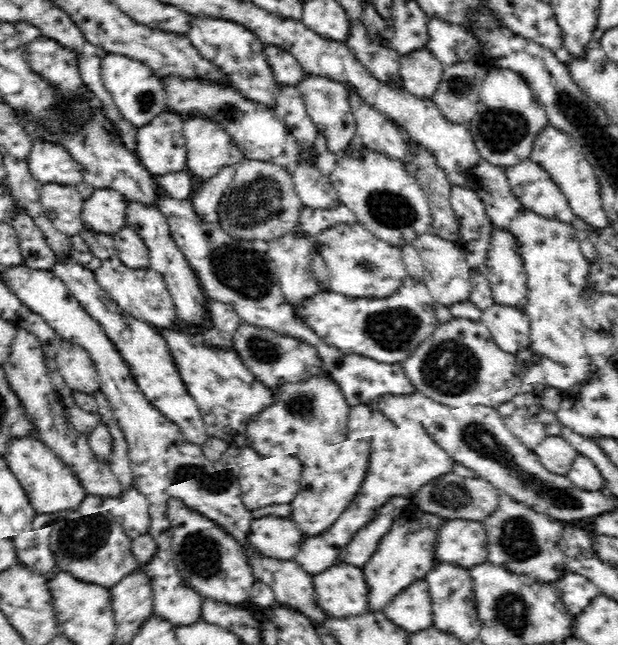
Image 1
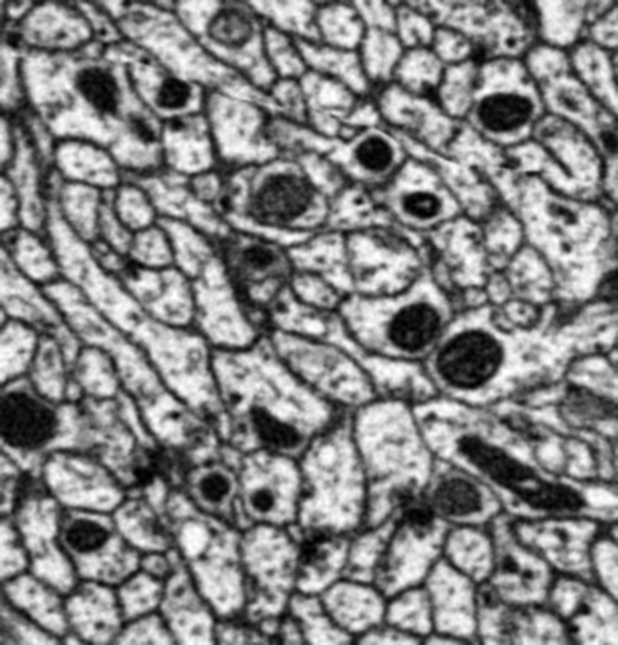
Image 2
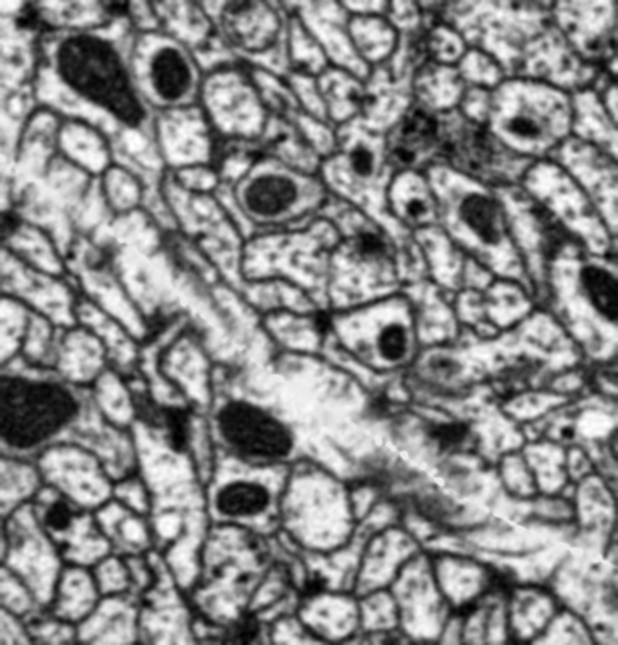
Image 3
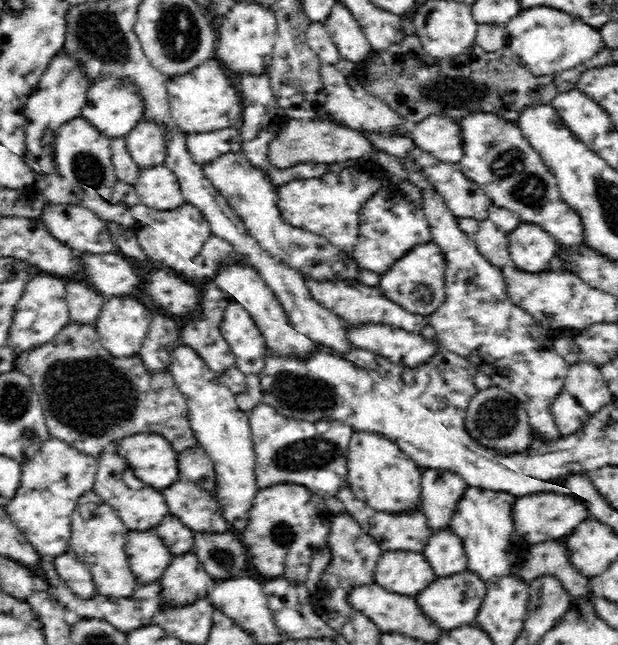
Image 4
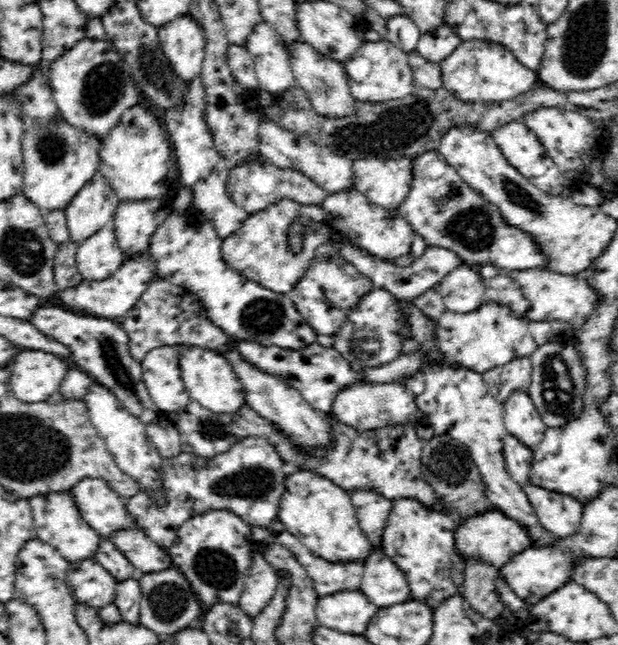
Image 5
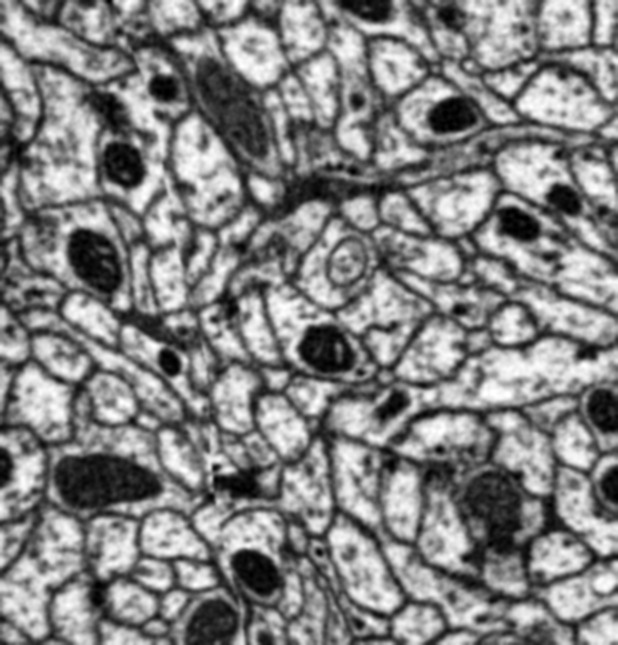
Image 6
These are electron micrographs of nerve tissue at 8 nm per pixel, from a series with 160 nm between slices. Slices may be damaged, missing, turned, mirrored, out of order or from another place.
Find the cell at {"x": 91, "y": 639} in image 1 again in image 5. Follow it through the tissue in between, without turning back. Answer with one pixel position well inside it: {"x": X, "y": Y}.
{"x": 91, "y": 585}

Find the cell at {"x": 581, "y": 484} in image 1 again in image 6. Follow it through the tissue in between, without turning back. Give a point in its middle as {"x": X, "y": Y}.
{"x": 573, "y": 443}

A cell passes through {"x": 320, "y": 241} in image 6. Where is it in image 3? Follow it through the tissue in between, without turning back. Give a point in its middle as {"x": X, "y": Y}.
{"x": 303, "y": 257}

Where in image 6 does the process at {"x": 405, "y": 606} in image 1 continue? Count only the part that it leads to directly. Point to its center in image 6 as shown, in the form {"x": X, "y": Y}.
{"x": 418, "y": 624}

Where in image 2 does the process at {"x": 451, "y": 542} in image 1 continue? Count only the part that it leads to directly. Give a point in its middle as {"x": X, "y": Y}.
{"x": 470, "y": 549}

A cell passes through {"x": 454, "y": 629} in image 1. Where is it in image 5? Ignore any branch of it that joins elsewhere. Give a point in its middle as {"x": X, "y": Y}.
{"x": 421, "y": 542}

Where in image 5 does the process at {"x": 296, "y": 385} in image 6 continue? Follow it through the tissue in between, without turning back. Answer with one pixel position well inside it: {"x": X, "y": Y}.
{"x": 315, "y": 373}

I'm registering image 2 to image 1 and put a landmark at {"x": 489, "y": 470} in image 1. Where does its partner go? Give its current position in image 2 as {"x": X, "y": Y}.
{"x": 484, "y": 473}

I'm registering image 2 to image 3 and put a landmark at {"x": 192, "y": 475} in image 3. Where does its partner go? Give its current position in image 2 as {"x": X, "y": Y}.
{"x": 213, "y": 475}

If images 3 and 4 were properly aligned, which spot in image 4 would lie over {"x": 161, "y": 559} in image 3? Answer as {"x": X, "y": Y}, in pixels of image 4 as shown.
{"x": 224, "y": 527}

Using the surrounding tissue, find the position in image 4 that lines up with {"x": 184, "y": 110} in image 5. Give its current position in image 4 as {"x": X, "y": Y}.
{"x": 257, "y": 66}

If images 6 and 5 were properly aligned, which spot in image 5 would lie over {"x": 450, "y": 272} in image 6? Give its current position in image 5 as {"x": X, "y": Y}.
{"x": 394, "y": 246}

